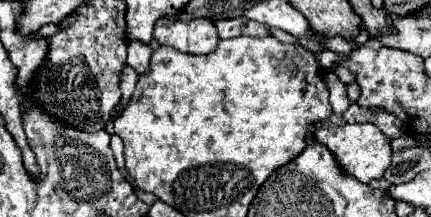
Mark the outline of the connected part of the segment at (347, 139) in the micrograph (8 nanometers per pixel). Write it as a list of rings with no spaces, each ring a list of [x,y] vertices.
[[[324,124],[320,128],[316,128],[314,132],[314,140],[320,142],[322,146],[326,146],[338,166],[354,176],[360,182],[370,182],[374,178],[382,178],[384,170],[390,164],[390,156],[392,156],[392,148],[390,148],[390,140],[374,126],[374,124],[346,124],[346,126],[336,126],[336,124]]]

